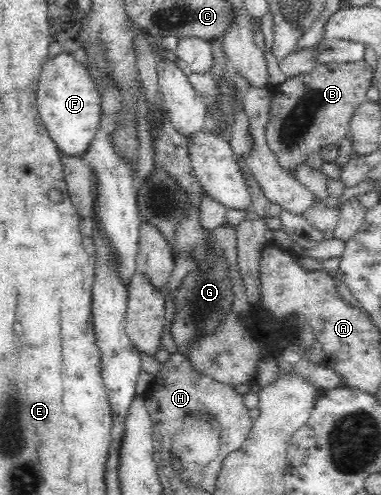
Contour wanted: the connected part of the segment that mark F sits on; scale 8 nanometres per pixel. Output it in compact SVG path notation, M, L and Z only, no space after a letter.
M59 53L43 65L36 98L41 120L59 151L82 156L95 139L102 117L102 99L85 65L69 53Z

